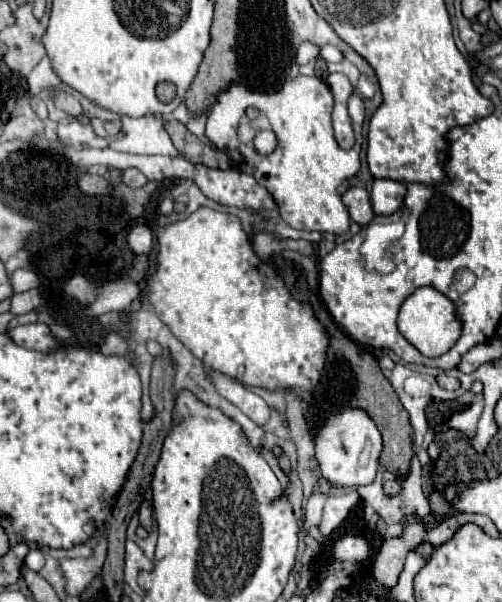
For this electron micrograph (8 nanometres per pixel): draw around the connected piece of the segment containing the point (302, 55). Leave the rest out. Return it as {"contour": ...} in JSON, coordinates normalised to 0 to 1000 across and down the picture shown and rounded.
{"contour":[[[602,71],[590,85],[590,105],[602,108],[602,105],[614,105],[622,98],[629,98],[637,91],[637,78],[625,75],[625,71]]]}

